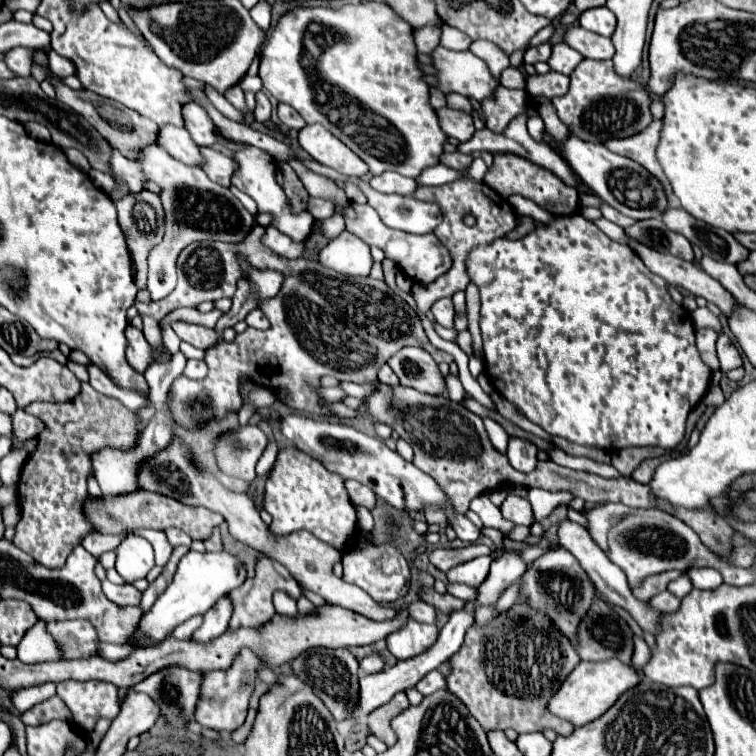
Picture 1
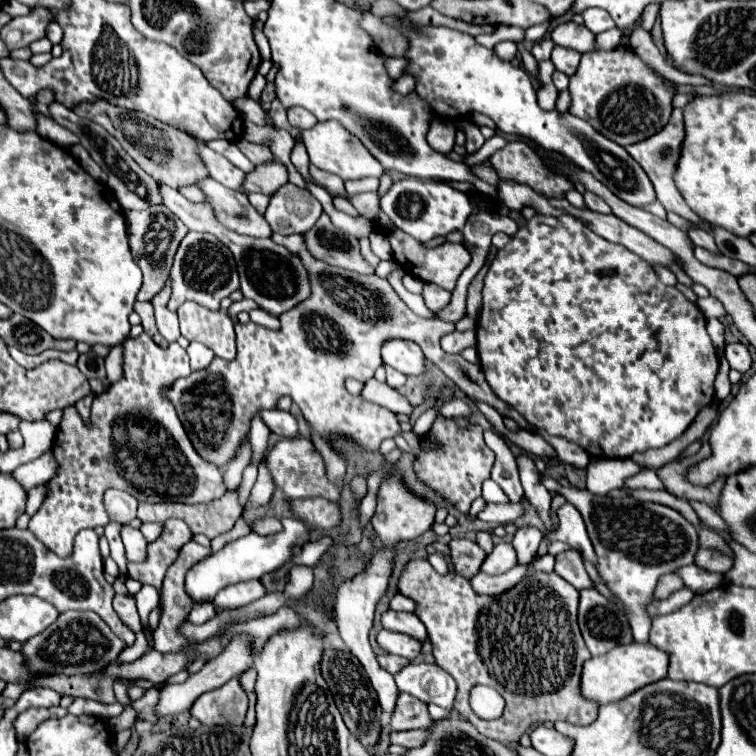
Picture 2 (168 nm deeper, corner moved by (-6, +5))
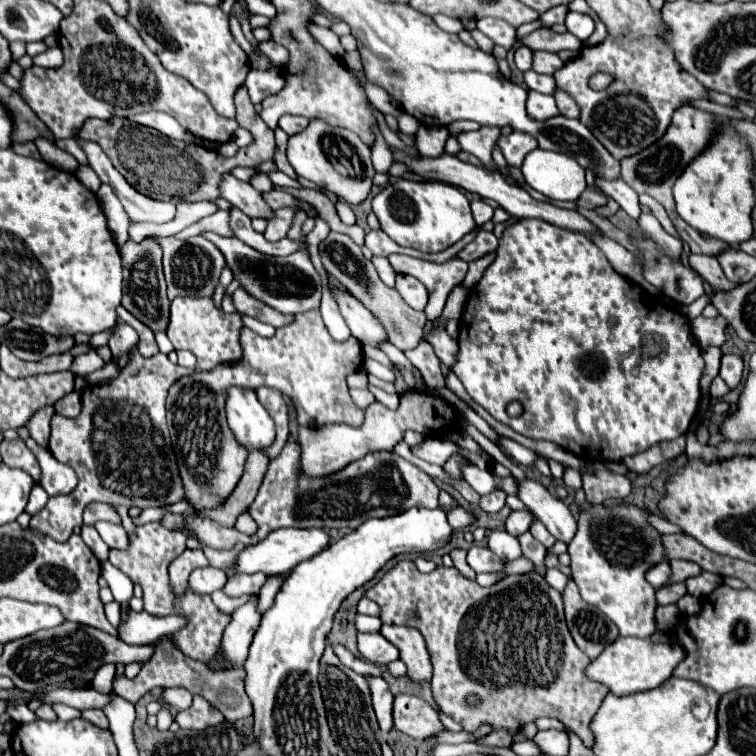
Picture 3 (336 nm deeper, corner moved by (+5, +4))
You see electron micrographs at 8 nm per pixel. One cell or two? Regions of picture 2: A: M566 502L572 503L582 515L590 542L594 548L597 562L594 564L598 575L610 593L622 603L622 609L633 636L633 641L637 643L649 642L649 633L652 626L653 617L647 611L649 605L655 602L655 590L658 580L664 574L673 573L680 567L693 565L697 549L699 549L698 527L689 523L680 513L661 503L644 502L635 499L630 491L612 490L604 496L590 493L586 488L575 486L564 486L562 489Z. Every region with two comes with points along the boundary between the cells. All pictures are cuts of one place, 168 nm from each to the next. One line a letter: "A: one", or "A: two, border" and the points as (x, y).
A: one

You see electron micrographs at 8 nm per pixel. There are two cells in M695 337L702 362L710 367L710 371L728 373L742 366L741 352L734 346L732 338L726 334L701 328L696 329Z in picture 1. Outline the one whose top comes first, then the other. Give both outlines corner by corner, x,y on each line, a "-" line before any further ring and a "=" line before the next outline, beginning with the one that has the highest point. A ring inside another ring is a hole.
708,328
696,329
695,337
702,362
710,367
710,371
719,372
721,366
717,358
717,339
719,333
=
719,333
716,347
721,373
728,373
728,371
742,366
743,358
740,355
741,352
734,346
732,338
724,333

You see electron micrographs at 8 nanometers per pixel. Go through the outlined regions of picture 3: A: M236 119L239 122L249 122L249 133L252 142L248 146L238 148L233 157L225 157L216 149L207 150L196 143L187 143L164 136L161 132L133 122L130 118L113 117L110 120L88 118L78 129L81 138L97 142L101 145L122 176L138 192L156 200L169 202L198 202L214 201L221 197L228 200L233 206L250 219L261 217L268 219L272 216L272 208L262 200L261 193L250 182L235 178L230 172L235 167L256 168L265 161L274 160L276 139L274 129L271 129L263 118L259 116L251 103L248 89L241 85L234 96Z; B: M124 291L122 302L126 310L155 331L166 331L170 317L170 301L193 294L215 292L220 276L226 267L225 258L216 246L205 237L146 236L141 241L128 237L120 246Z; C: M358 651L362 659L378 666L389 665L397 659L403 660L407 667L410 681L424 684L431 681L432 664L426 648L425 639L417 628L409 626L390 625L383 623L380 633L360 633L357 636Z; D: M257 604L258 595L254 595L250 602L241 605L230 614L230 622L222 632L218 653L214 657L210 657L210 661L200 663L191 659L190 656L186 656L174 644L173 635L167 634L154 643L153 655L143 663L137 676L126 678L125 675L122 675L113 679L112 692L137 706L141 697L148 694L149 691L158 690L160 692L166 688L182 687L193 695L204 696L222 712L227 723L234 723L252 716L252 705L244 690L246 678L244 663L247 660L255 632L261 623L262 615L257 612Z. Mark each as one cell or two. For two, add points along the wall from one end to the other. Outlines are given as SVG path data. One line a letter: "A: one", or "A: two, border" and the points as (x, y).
A: two, border (229, 172), (224, 172), (217, 181), (217, 194), (219, 196)
B: two, border (159, 238), (158, 242), (162, 250), (161, 265), (165, 280), (165, 291), (170, 300)
C: two, border (379, 633), (396, 647), (400, 658)
D: two, border (206, 663), (205, 666), (210, 670), (230, 670), (233, 667), (243, 667)

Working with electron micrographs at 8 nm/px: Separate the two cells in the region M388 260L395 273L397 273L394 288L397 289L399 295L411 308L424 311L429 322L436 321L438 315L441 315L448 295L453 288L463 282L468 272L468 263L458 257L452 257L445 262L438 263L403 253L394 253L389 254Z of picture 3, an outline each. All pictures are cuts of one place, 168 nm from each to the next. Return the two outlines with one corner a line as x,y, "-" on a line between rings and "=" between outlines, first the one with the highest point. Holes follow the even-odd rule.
394,253
389,254
388,260
395,273
413,276
427,288
428,303
424,312
429,322
436,321
438,315
441,315
448,295
463,282
468,272
468,263
458,257
438,263
=
399,274
396,276
396,285
394,287
399,295
414,310
424,311
425,305
428,303
428,291
422,282
413,276

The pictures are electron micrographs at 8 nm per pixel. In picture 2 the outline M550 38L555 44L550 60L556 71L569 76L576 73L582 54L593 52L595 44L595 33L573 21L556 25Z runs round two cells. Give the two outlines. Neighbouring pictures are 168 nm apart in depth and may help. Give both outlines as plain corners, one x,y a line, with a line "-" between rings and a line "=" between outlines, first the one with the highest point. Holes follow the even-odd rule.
573,21
556,25
551,31
550,38
555,45
575,49
581,54
593,52
595,44
595,33
591,33
584,25
578,25
=
555,45
550,60
554,64
556,71
561,71
566,75
572,76
577,71
581,57
582,54
575,51
575,49

